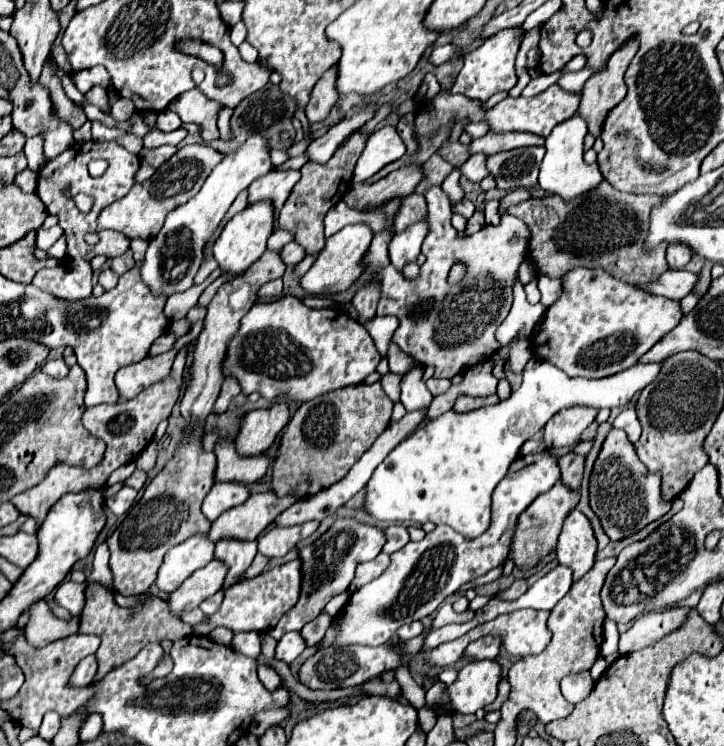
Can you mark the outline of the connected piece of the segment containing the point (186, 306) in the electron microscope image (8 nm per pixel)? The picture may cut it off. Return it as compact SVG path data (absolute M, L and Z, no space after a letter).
M215 269L204 281L199 285L193 285L191 289L183 291L183 293L177 293L177 295L171 295L163 307L163 313L169 321L177 321L181 317L187 315L187 311L197 303L199 295L205 291L205 287L213 283L218 277L223 274L221 269Z

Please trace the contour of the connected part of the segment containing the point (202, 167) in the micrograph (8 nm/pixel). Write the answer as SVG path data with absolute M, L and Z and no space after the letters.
M197 143L179 147L177 153L167 163L163 163L151 179L143 181L141 185L133 185L125 197L117 199L101 211L97 219L99 229L115 229L129 239L153 239L161 229L165 215L177 205L183 205L183 201L189 201L201 189L207 173L219 165L219 161L223 161L223 153L215 151L211 145Z

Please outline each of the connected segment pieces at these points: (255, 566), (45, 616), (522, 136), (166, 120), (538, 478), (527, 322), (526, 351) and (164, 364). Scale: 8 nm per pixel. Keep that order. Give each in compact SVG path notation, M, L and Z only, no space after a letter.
M257 555L257 557L253 559L253 563L251 563L251 567L245 571L245 575L243 575L243 577L245 577L245 579L251 579L251 577L257 577L257 575L261 575L267 563L269 563L269 557Z
M44 599L37 601L29 611L31 611L31 619L25 627L25 639L35 649L77 633L79 617L73 617L71 621L63 621L63 619L51 615Z
M487 133L485 137L473 139L469 143L469 155L475 155L475 153L493 155L493 153L511 151L511 149L529 147L529 145L543 145L543 137L537 137L533 133L505 133L505 135Z
M169 109L161 111L161 113L159 113L159 119L157 119L157 127L159 127L161 131L173 131L173 129L179 129L181 123L183 123L183 121L179 119L179 115L173 113L173 111L169 111Z
M545 453L543 455L531 455L531 457L523 455L523 457L515 459L511 463L507 477L503 477L503 481L499 481L499 485L495 487L495 509L491 515L491 525L483 535L479 535L477 539L467 539L447 525L437 525L421 541L409 541L403 549L399 549L391 555L389 567L377 579L369 581L367 585L363 585L361 589L357 589L349 597L343 611L335 617L335 623L329 625L325 637L313 649L319 651L319 649L327 649L327 647L343 647L343 645L355 645L355 643L359 643L359 645L381 645L387 639L391 639L401 625L423 619L423 617L431 615L433 611L437 611L437 607L449 595L459 591L465 583L485 575L487 571L491 571L493 567L497 567L505 561L505 557L509 555L509 549L511 549L511 537L515 535L515 521L519 519L519 513L523 513L523 509L527 509L527 505L531 505L531 501L535 501L535 497L539 497L541 493L551 489L557 483L557 479L559 479L557 459L547 457Z
M517 277L515 285L513 285L513 309L511 309L509 317L506 317L497 328L496 339L501 346L505 346L506 335L517 335L521 329L527 329L527 333L533 333L539 327L543 313L545 313L543 305L531 305L525 299L523 285Z
M526 340L514 341L509 343L510 356L509 356L509 368L512 368L512 372L516 374L522 374L522 371L531 358L531 347Z
M167 351L167 353L155 355L155 357L145 357L139 363L119 369L115 375L115 385L119 389L119 395L123 399L131 399L137 393L141 393L143 389L147 389L149 385L163 381L171 371L175 353L177 351Z

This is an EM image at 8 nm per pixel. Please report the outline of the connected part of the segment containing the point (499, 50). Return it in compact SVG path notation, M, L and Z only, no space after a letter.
M507 27L507 29L501 29L499 33L491 35L479 49L465 55L465 65L459 71L451 91L453 93L463 93L465 97L471 97L471 99L487 101L497 91L513 89L515 83L517 83L515 57L517 57L517 51L521 47L523 37L525 37L523 27Z

